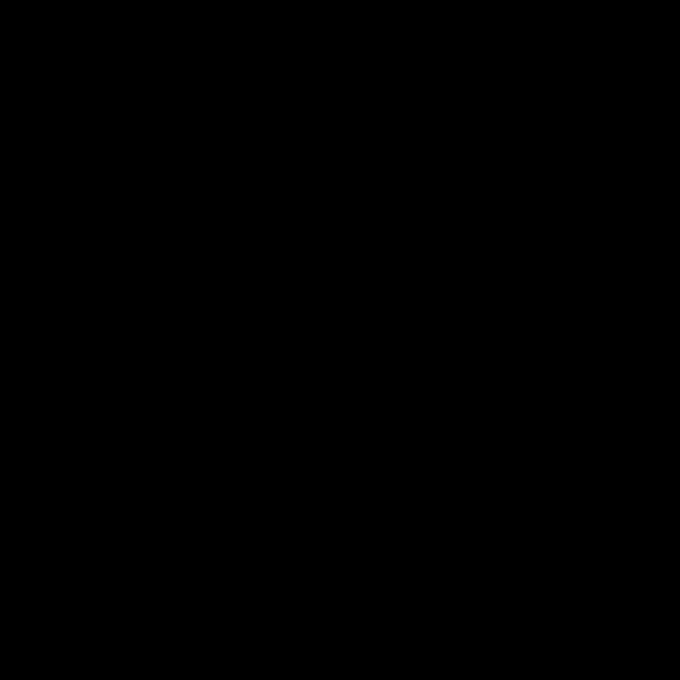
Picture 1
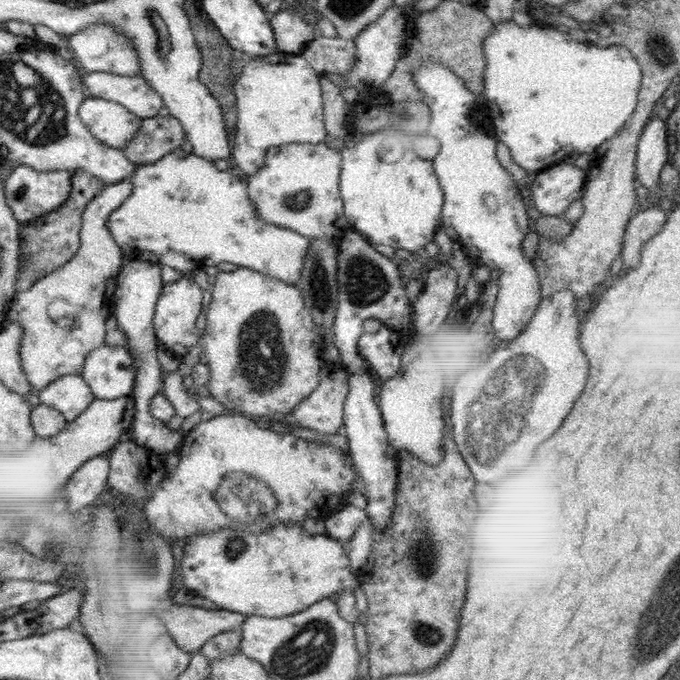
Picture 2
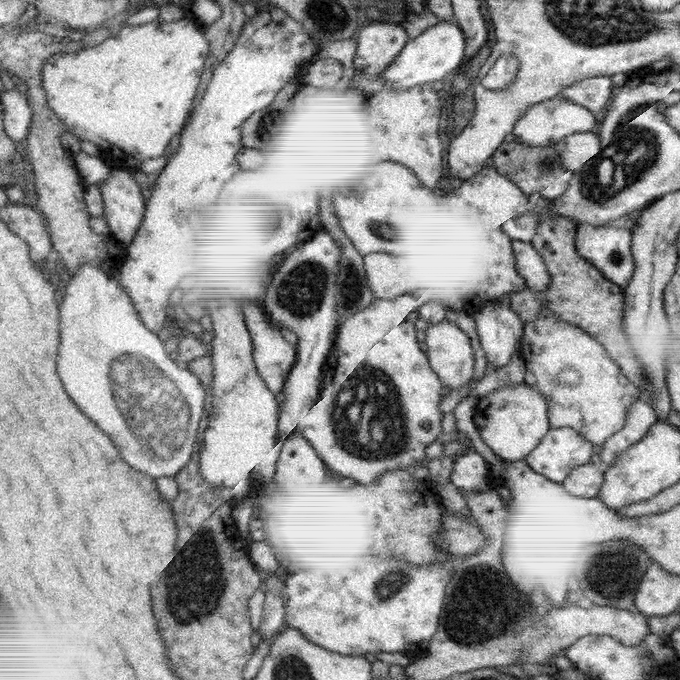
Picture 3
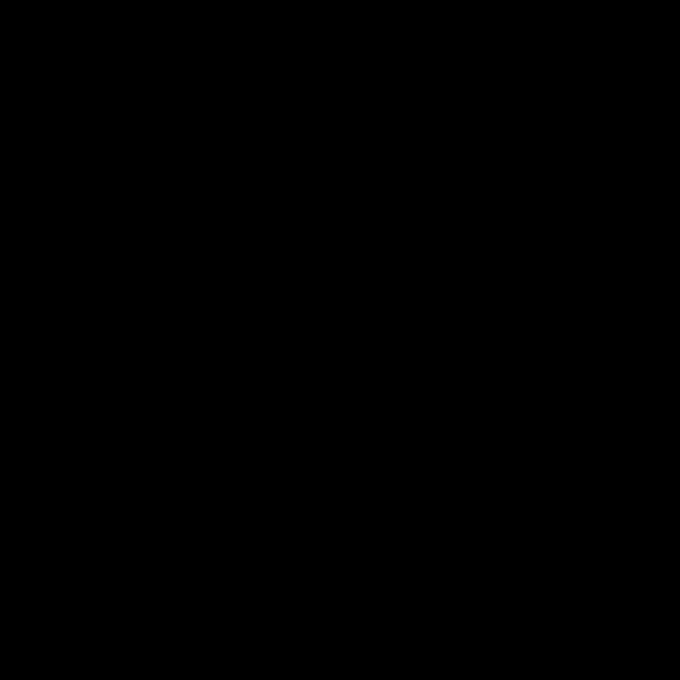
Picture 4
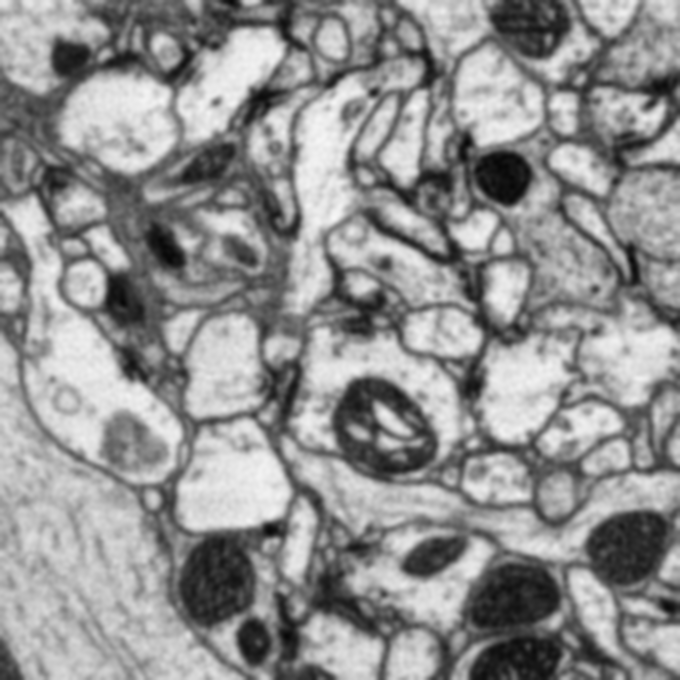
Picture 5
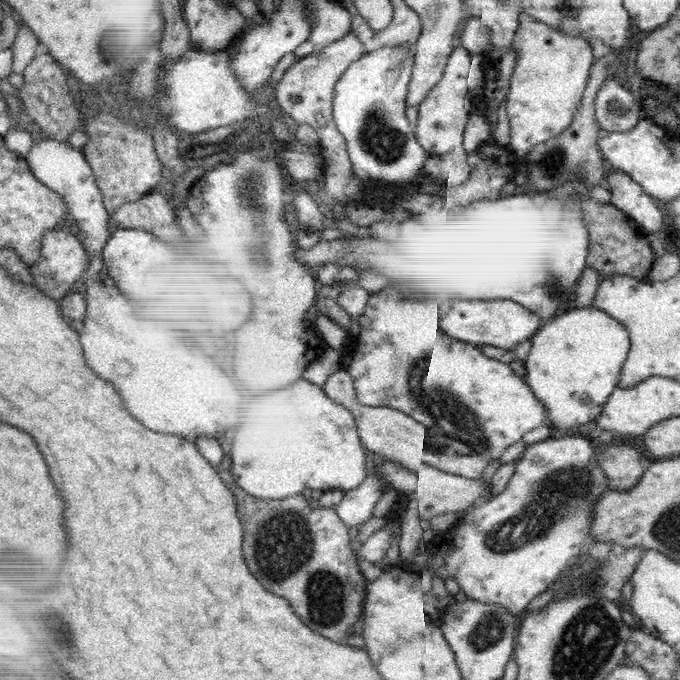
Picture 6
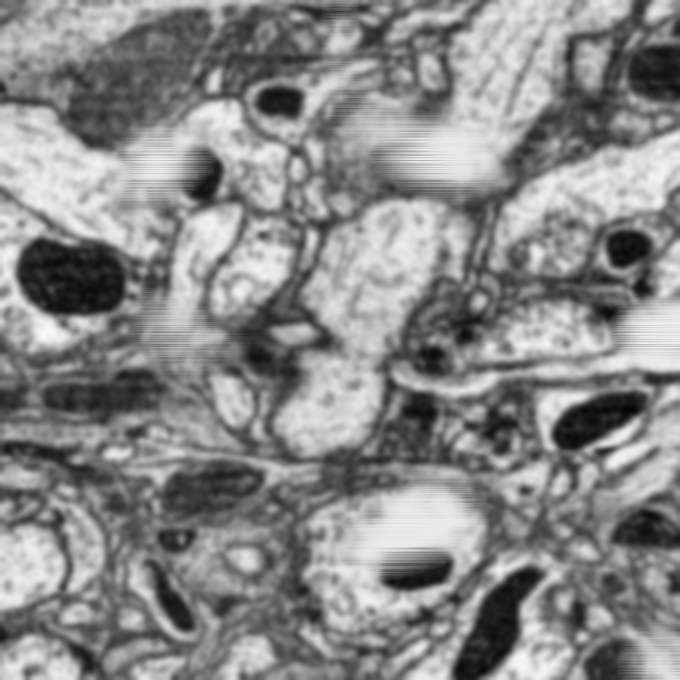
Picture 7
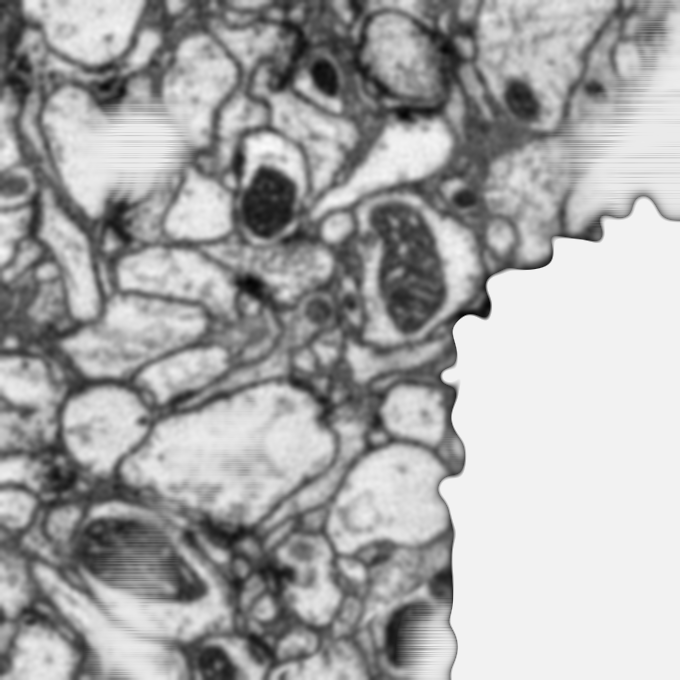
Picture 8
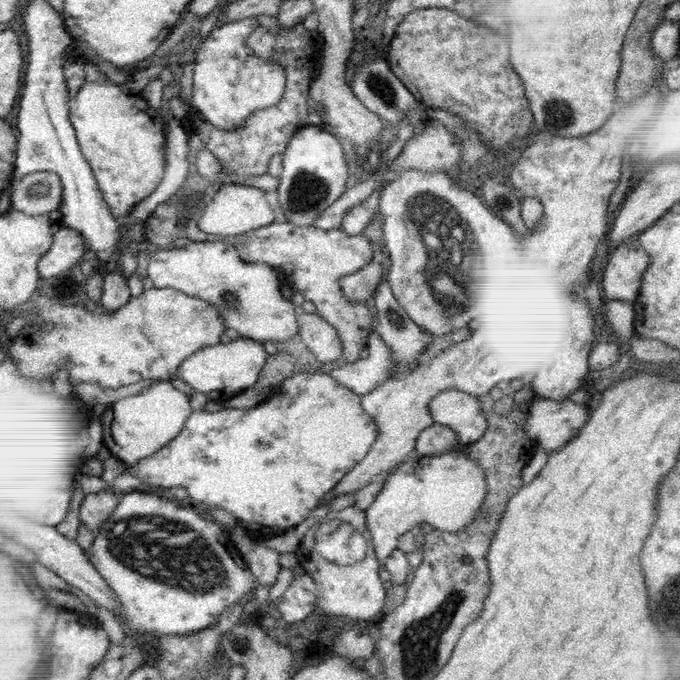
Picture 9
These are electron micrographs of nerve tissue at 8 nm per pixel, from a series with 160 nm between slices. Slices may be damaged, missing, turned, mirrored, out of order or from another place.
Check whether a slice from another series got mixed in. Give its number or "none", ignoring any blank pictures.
7

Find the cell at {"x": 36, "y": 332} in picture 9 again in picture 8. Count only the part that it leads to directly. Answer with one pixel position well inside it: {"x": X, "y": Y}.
{"x": 134, "y": 330}

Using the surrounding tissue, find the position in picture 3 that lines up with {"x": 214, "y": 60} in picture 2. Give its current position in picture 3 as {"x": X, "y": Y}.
{"x": 464, "y": 86}

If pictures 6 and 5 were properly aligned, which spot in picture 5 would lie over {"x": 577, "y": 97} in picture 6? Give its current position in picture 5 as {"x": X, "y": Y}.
{"x": 534, "y": 110}

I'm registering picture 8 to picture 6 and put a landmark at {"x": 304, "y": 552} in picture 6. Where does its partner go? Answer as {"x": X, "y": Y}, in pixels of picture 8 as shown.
{"x": 427, "y": 590}

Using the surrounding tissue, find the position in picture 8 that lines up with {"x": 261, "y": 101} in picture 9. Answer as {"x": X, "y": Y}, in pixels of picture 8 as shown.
{"x": 225, "y": 104}

